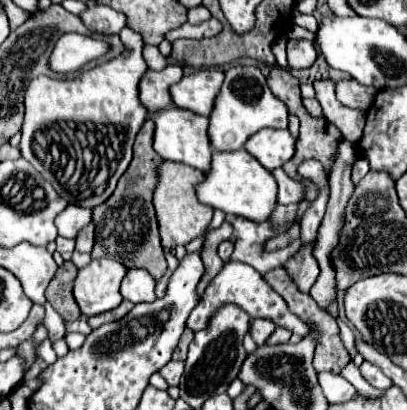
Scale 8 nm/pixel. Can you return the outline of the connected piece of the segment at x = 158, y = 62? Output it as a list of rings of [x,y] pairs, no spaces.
[[[143,46],[143,58],[151,70],[163,70],[163,66],[167,66],[167,60],[157,46]]]

